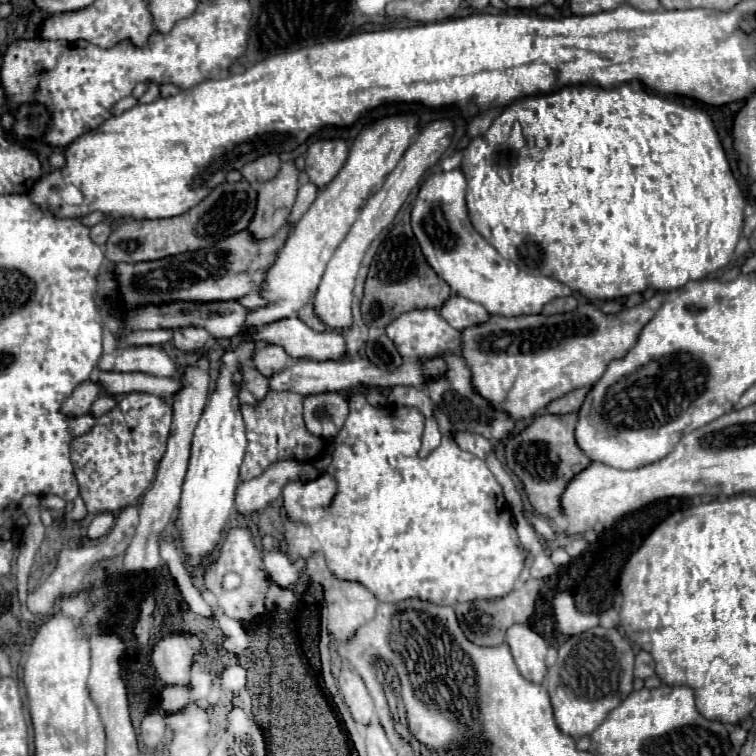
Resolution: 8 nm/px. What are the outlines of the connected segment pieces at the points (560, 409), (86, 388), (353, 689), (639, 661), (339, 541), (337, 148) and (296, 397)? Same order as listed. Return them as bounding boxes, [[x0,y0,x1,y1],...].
[[547,388,591,414],[61,382,99,416],[337,668,375,724],[635,652,655,678],[313,394,525,606],[305,138,347,188],[239,392,327,482]]

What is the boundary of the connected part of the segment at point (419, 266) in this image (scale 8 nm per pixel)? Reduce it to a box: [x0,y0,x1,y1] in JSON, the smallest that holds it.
[361,214,451,328]

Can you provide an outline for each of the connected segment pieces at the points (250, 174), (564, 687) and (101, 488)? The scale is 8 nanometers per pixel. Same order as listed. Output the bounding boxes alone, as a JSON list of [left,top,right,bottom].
[[241,154,281,184],[547,628,633,738],[71,392,171,514]]

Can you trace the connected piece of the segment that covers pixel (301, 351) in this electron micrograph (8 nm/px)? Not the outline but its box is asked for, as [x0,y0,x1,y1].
[251,316,347,362]

